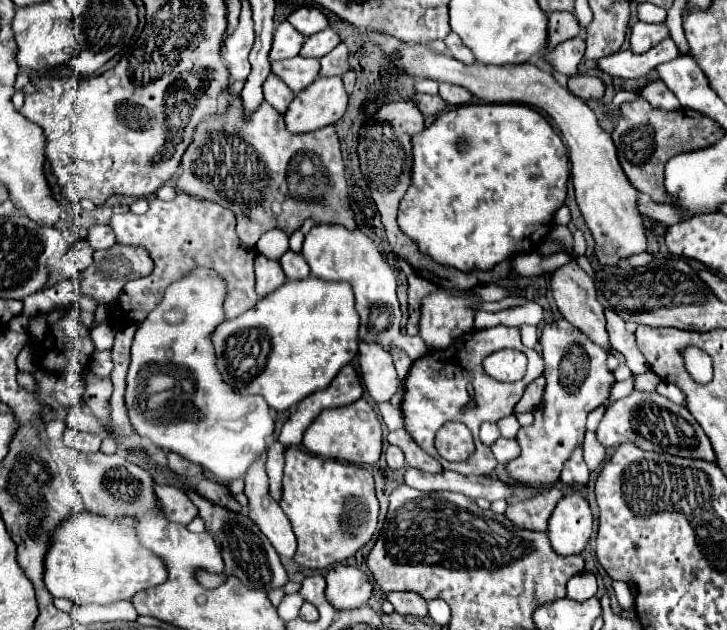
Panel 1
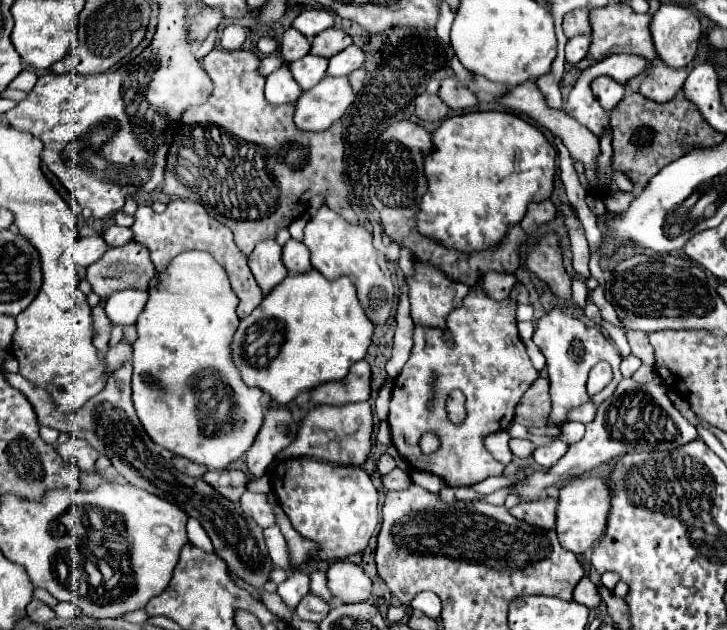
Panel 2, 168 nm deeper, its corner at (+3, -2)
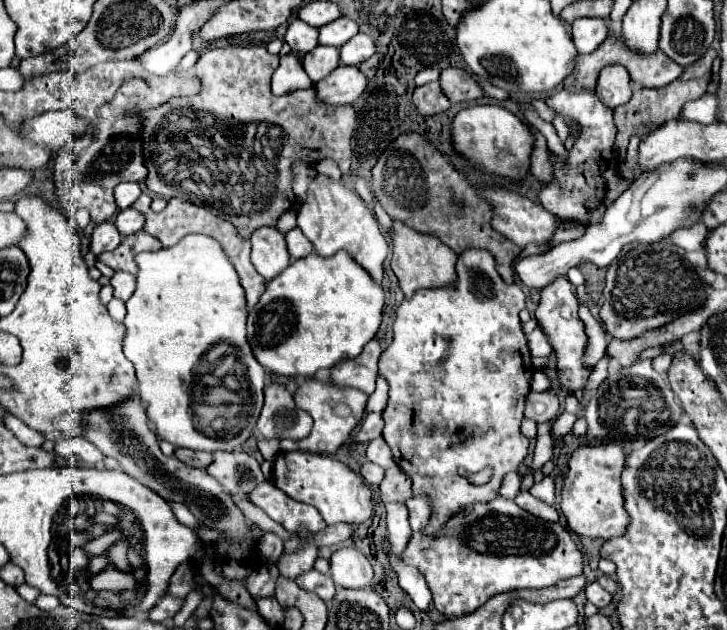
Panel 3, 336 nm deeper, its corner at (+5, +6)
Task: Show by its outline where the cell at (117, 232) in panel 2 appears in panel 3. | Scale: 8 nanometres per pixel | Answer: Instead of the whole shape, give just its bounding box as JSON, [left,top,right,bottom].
[114,207,146,235]

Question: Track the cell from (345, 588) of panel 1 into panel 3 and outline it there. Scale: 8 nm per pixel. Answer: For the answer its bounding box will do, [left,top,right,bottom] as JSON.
[330,547,374,589]

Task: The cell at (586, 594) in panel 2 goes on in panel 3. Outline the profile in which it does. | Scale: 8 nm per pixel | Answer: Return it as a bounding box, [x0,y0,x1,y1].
[586,581,612,609]

